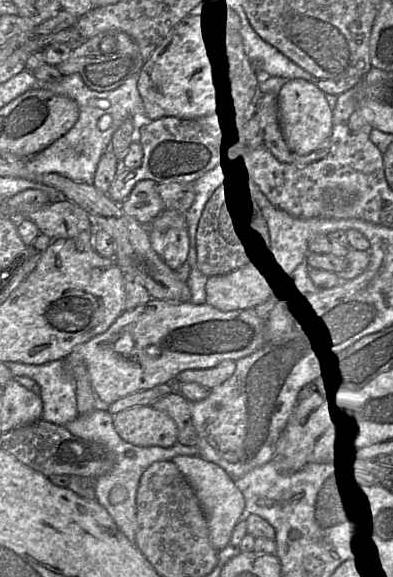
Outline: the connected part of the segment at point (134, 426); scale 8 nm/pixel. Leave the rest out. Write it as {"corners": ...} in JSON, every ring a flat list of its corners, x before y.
{"corners":[[137,406,114,415,114,426,120,437,141,447,172,447,178,441,174,420,154,406]]}

